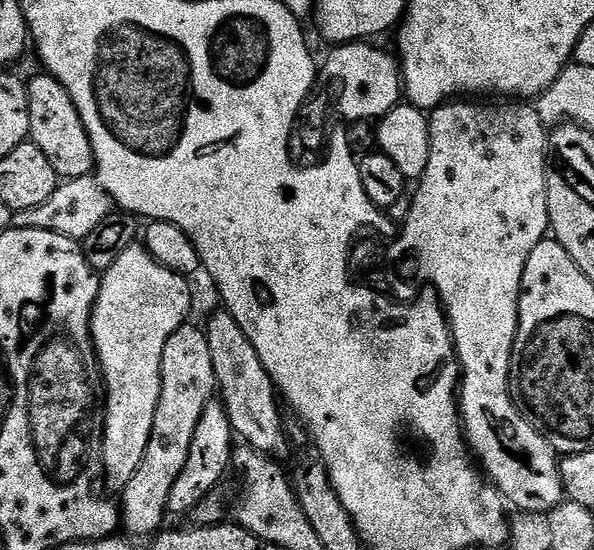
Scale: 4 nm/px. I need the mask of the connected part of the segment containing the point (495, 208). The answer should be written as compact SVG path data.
M445 103L439 105L438 108L431 110L428 117L428 126L430 127L430 163L426 163L426 171L418 179L420 185L414 192L412 197L412 206L410 207L410 215L405 219L402 228L399 230L399 240L406 243L406 247L410 251L416 252L416 257L420 260L420 265L424 268L424 274L432 277L432 282L440 288L442 295L442 303L448 326L452 328L452 342L456 344L456 359L460 362L460 383L458 386L458 408L460 411L460 420L464 426L464 435L468 443L469 449L472 450L475 460L478 462L479 468L486 474L487 480L491 482L497 493L505 502L508 501L515 508L514 510L521 513L542 513L549 514L557 505L565 500L564 485L560 481L560 461L555 449L550 447L550 443L538 431L534 431L534 427L530 427L530 423L524 421L524 416L517 411L516 404L512 402L512 395L508 392L508 380L510 379L510 363L512 362L512 352L514 351L514 339L516 338L516 328L518 327L518 311L520 310L520 284L522 283L522 275L526 267L526 259L530 259L530 251L534 251L534 247L538 247L538 243L545 240L549 236L550 226L548 224L548 135L549 130L544 124L544 120L538 115L538 111L528 103L500 103L504 105L456 105L460 103Z

